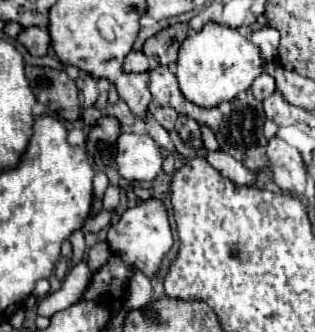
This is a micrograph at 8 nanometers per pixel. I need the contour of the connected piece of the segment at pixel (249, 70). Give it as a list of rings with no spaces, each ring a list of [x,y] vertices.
[[[207,22],[201,32],[187,36],[181,44],[175,76],[181,94],[189,102],[201,108],[215,108],[221,102],[233,100],[241,90],[247,90],[263,74],[263,64],[259,48],[237,28]]]

